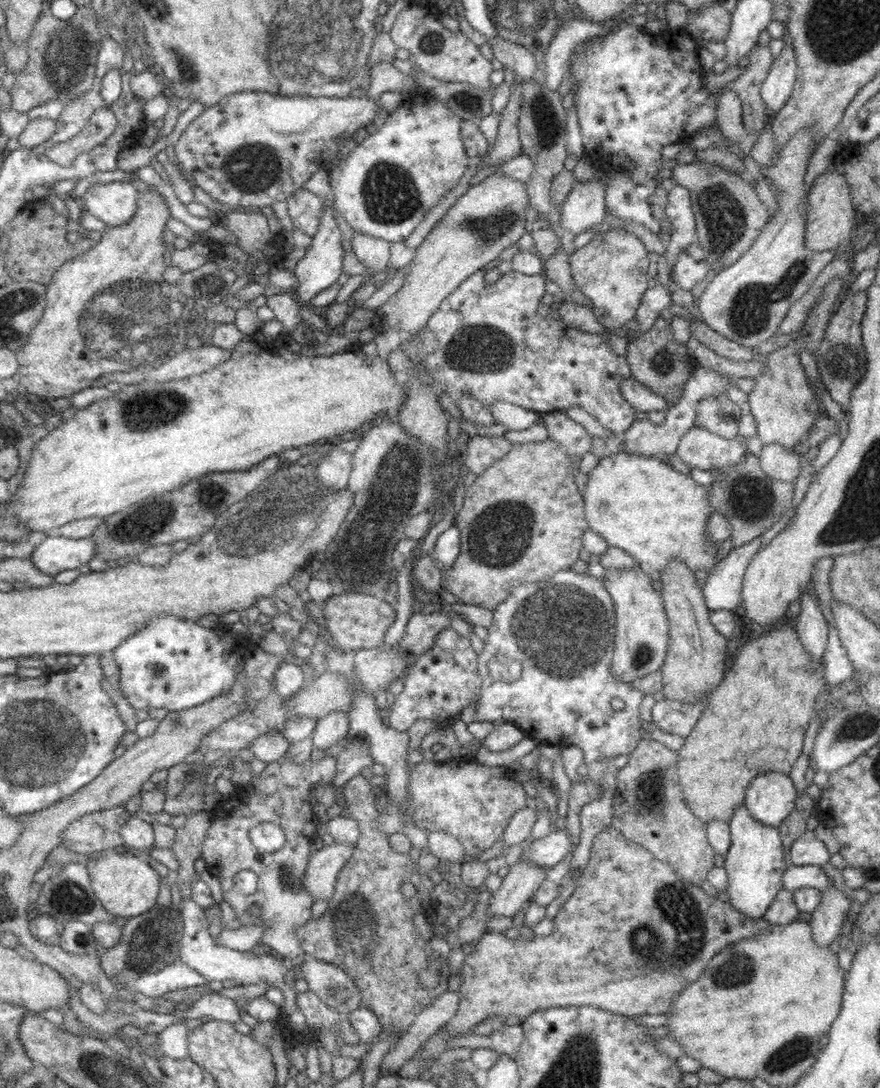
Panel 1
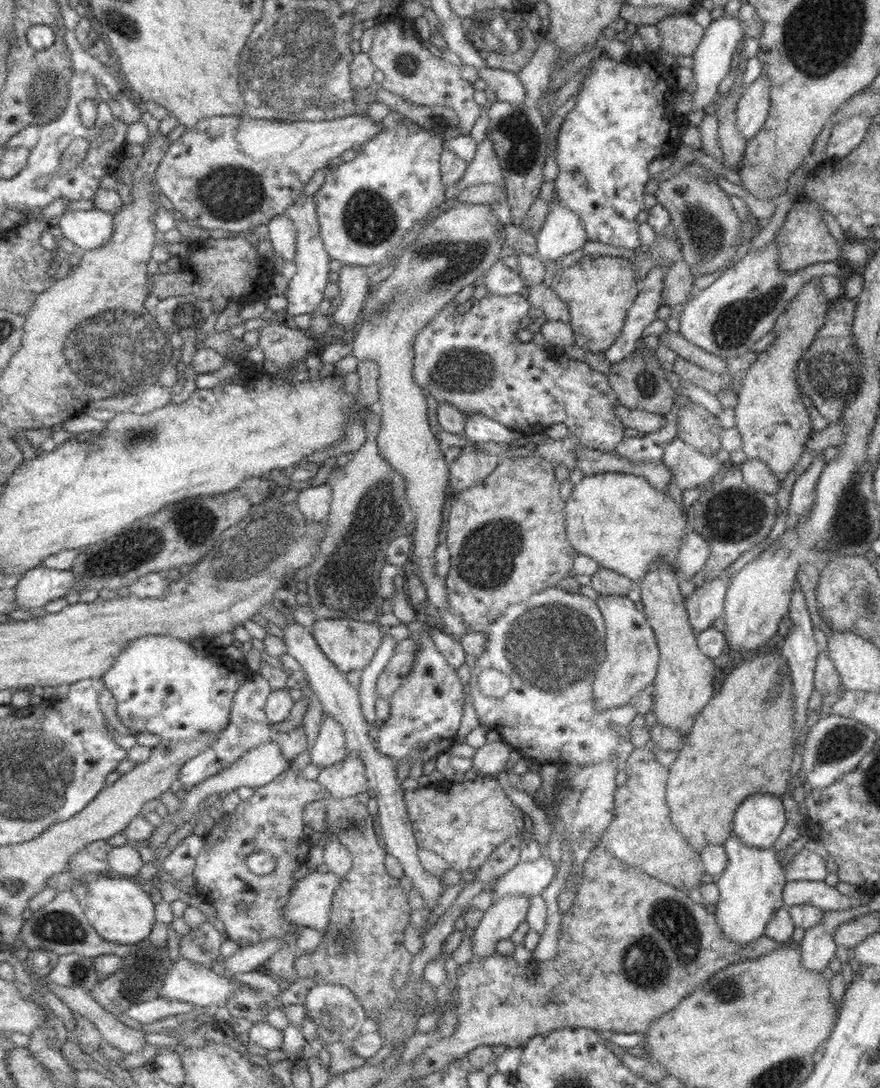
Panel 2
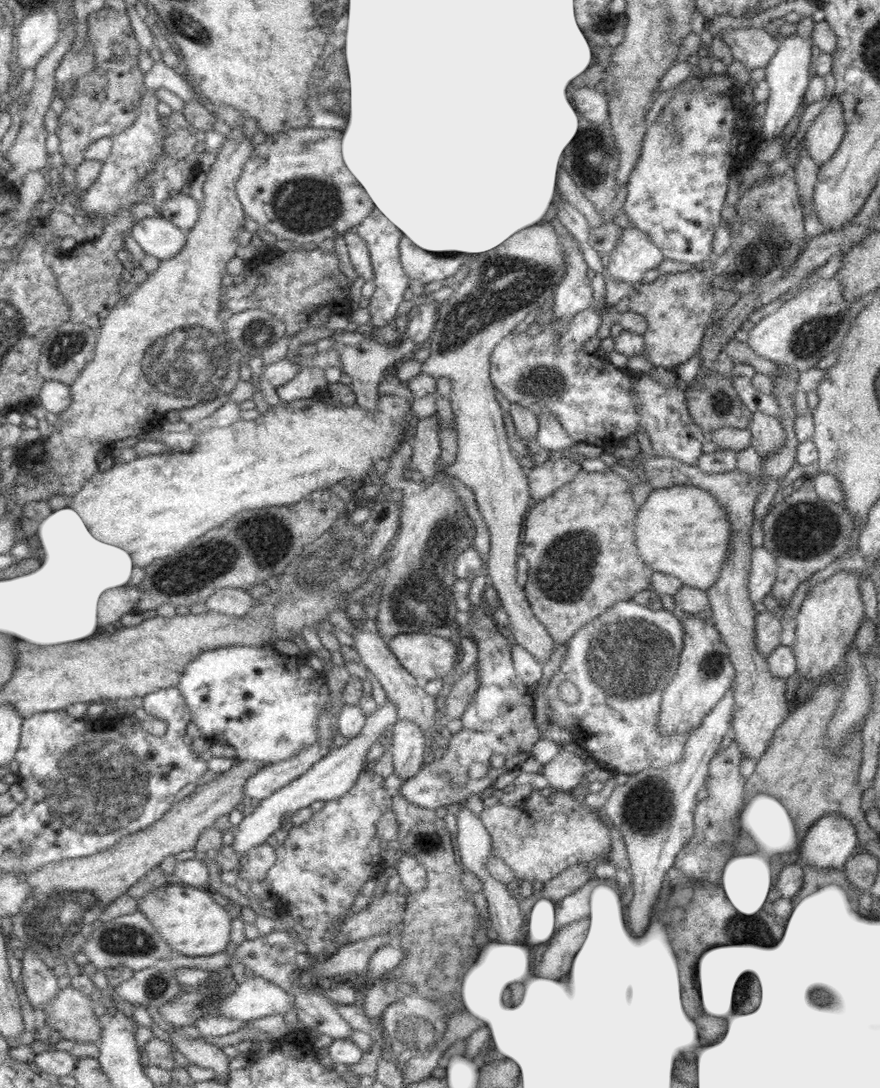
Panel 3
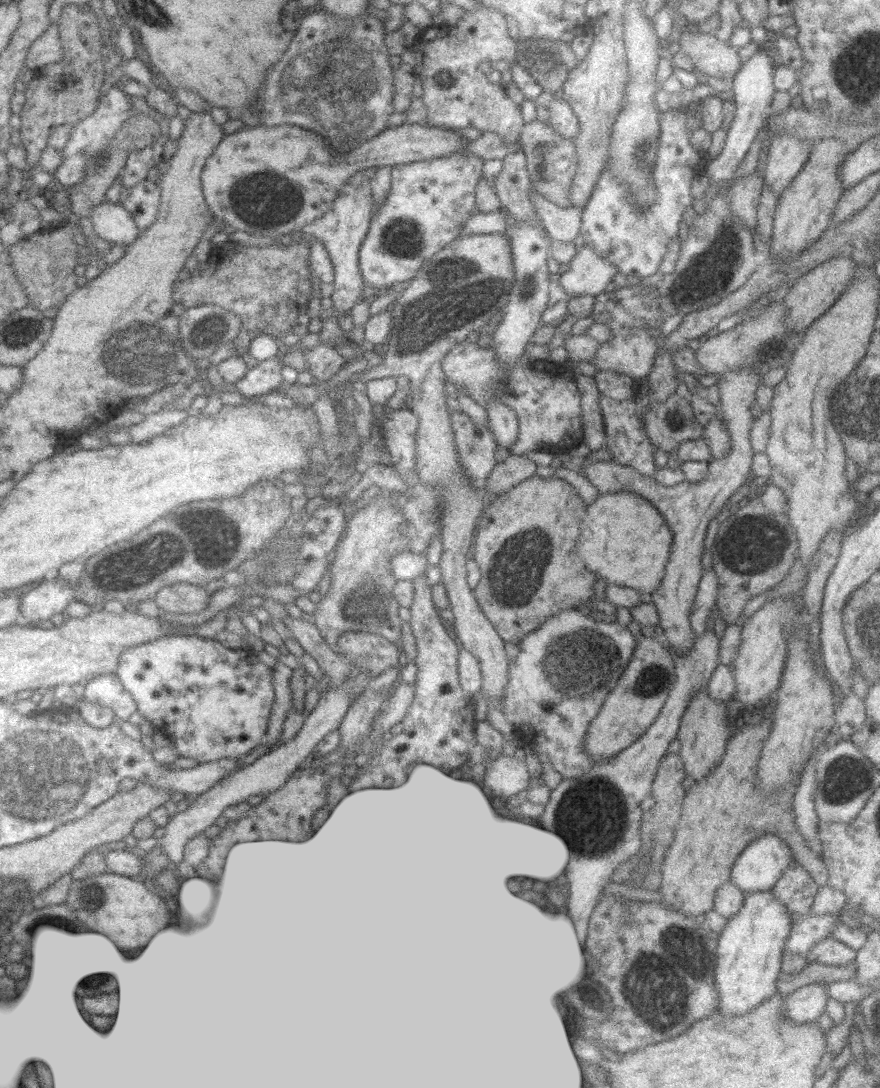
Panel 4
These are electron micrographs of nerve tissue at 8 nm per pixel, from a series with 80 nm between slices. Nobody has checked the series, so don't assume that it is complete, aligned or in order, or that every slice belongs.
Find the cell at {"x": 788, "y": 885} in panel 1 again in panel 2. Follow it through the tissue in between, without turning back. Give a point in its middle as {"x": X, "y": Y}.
{"x": 795, "y": 893}

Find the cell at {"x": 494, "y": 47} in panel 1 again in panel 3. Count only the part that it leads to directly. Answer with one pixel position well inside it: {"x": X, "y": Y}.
{"x": 591, "y": 104}

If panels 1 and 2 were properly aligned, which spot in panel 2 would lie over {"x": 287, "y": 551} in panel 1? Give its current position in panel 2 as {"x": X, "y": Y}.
{"x": 274, "y": 575}

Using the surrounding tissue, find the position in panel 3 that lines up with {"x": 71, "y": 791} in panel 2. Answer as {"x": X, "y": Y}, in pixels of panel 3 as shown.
{"x": 145, "y": 804}

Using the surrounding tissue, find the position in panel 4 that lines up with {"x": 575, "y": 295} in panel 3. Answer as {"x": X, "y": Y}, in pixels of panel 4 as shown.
{"x": 533, "y": 301}

